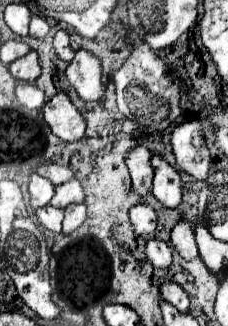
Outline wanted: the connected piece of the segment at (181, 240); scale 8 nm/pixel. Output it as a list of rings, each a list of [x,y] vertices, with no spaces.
[[[179,221],[173,227],[171,245],[181,255],[181,259],[185,259],[185,261],[191,261],[191,259],[195,259],[199,255],[195,235],[193,235],[193,227],[187,221]]]

